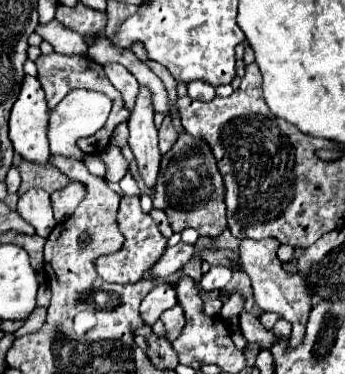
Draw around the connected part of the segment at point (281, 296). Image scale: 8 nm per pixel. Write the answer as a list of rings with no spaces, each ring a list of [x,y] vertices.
[[[265,238],[265,240],[241,240],[239,246],[239,254],[241,254],[241,266],[243,270],[249,274],[251,278],[251,288],[253,288],[253,300],[255,304],[263,310],[263,312],[277,312],[281,314],[287,322],[293,324],[293,332],[291,332],[291,342],[289,348],[295,348],[301,338],[305,336],[305,324],[307,324],[307,316],[311,310],[311,290],[307,286],[307,282],[303,280],[303,276],[299,274],[291,274],[285,272],[279,258],[277,258],[277,248],[279,242],[275,238]]]

